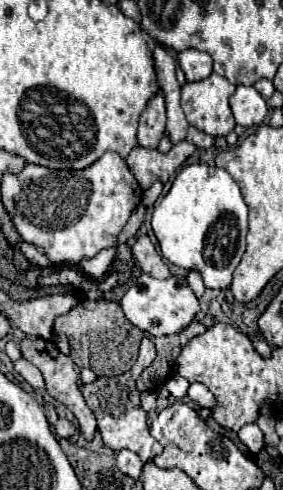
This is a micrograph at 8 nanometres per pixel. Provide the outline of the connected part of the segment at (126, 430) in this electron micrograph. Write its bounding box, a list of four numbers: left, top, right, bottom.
[80,337,162,463]

